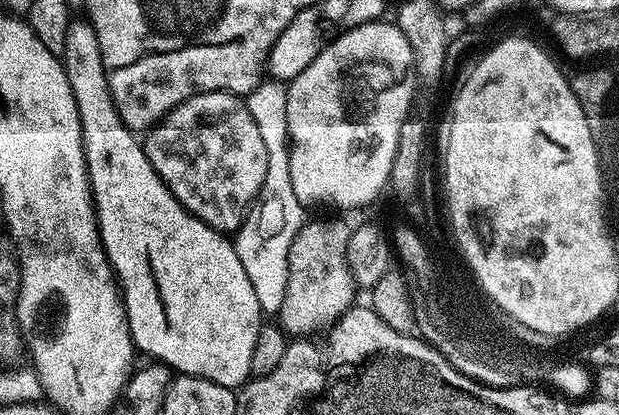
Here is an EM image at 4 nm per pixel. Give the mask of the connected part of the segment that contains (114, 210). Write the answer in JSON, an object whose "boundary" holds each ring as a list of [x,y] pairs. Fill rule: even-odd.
{"boundary":[[[72,18],[65,33],[61,62],[69,89],[73,89],[77,101],[99,236],[125,300],[131,339],[142,354],[144,351],[152,360],[167,364],[172,372],[196,375],[222,387],[242,388],[252,378],[253,344],[257,342],[261,312],[257,293],[253,293],[253,285],[241,266],[241,257],[237,257],[234,242],[182,207],[161,177],[157,177],[153,165],[149,165],[149,157],[145,157],[136,132],[123,126],[109,93],[105,65],[101,61],[101,41],[97,41],[97,33],[86,18]]]}

